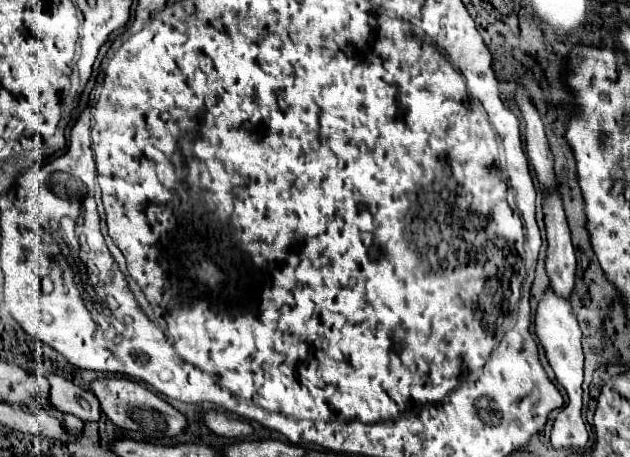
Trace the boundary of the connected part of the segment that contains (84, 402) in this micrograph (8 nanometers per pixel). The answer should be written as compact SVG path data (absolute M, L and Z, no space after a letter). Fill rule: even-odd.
M43 369L33 371L35 377L45 377L49 381L49 401L55 409L61 413L71 413L75 417L81 417L83 421L99 421L101 409L97 397L87 391L77 387L75 383L67 381L61 375L47 373Z

